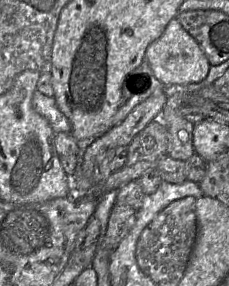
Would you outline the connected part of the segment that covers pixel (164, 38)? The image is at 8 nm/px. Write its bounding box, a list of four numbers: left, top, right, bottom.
[145,17,211,87]

